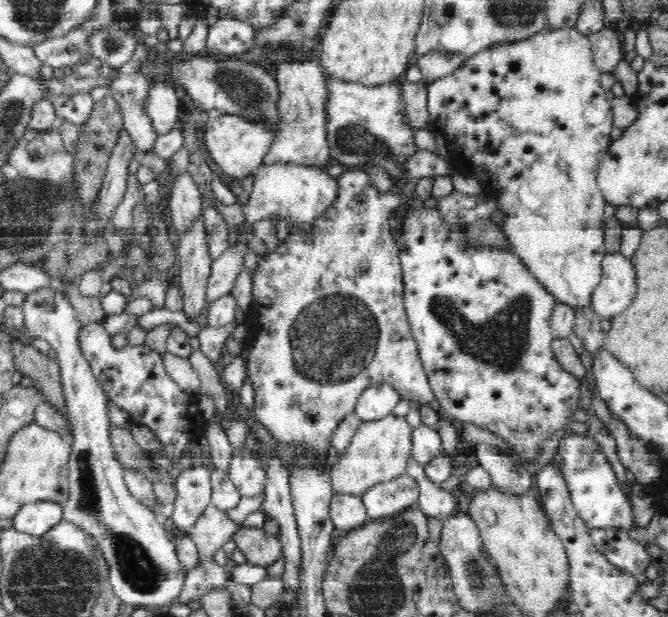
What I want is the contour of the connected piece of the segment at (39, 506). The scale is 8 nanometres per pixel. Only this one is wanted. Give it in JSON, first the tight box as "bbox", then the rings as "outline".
{"bbox":[12,500,63,536],"outline":[[[50,500],[26,503],[12,519],[12,527],[17,531],[42,536],[63,520],[63,506]]]}

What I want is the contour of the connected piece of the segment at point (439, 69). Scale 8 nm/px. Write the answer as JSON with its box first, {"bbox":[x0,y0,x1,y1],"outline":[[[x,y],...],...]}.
{"bbox":[413,50,467,82],"outline":[[[430,50],[413,62],[418,66],[422,79],[431,82],[454,72],[466,62],[467,57],[457,51]]]}

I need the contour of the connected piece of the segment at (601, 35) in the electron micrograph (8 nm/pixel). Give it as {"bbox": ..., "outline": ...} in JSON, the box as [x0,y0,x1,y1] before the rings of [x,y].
{"bbox":[589,26,623,73],"outline":[[[611,26],[589,34],[594,64],[600,72],[612,73],[618,62],[623,58],[623,43],[618,38],[618,32]]]}

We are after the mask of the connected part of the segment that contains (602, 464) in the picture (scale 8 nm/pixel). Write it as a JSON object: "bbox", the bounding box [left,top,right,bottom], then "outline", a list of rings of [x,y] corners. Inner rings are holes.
{"bbox":[554,432,633,530],"outline":[[[582,432],[576,435],[568,435],[562,442],[557,444],[554,461],[568,487],[568,493],[578,515],[588,525],[588,528],[609,528],[630,530],[633,525],[633,510],[628,496],[620,488],[614,468],[610,465],[606,454],[600,444]]]}

